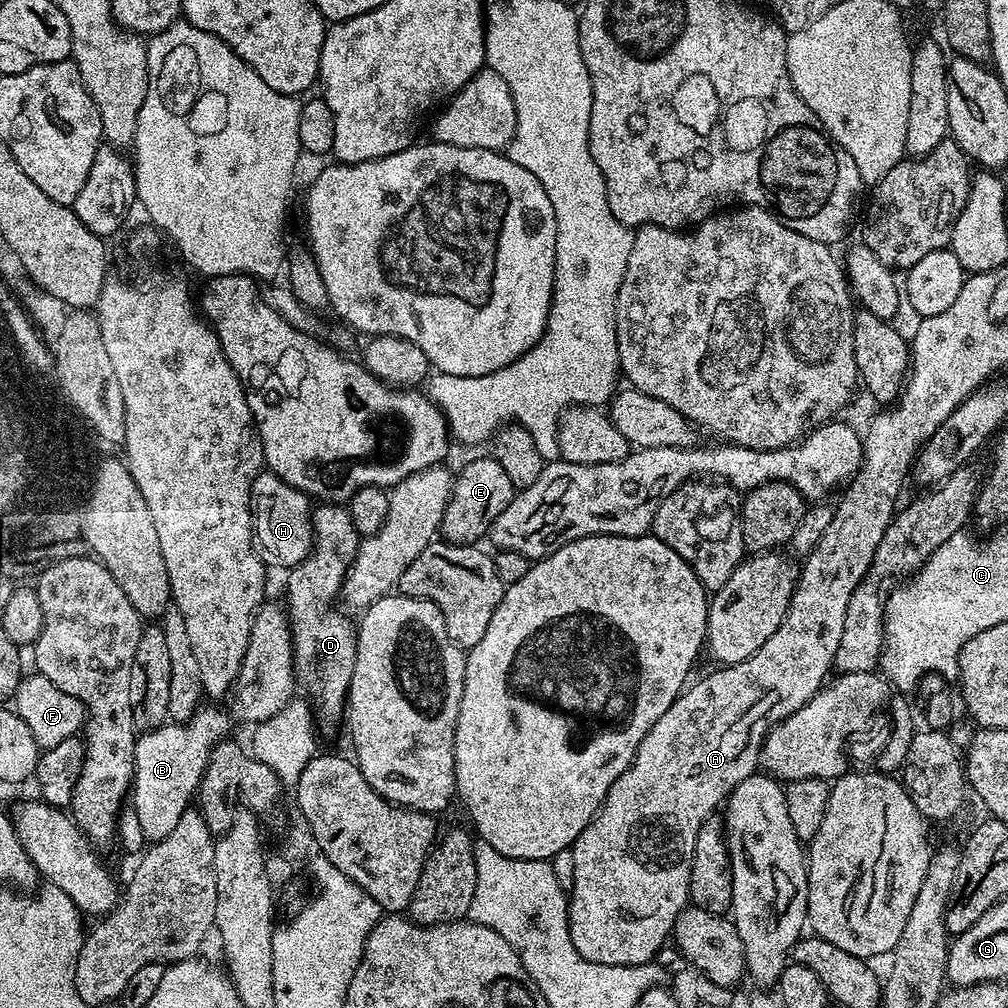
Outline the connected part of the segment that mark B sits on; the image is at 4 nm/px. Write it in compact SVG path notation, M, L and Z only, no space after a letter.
M201 706L184 724L167 722L152 732L141 732L136 738L136 776L132 779L130 808L136 812L145 841L155 842L166 838L174 826L178 826L178 818L193 803L197 795L200 779L208 765L208 754L217 743L229 735L228 716L220 708Z

